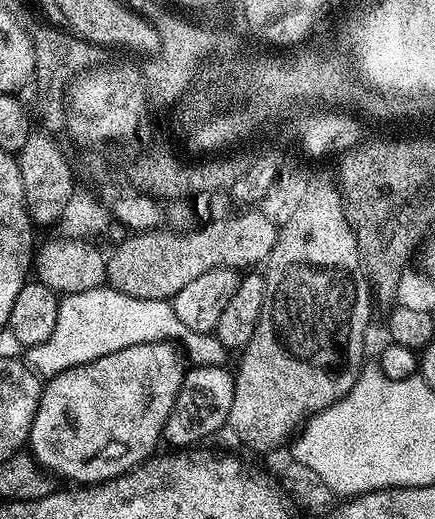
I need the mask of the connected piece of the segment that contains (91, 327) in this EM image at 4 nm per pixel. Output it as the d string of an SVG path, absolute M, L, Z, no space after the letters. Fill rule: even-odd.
M103 286L63 295L59 299L59 314L52 336L42 345L27 347L24 360L39 377L51 378L69 368L104 358L108 354L115 354L126 347L146 343L177 342L176 340L198 359L195 361L199 365L203 366L215 359L215 341L201 332L188 330L188 326L184 326L184 322L176 318L171 301L132 298L120 290Z

